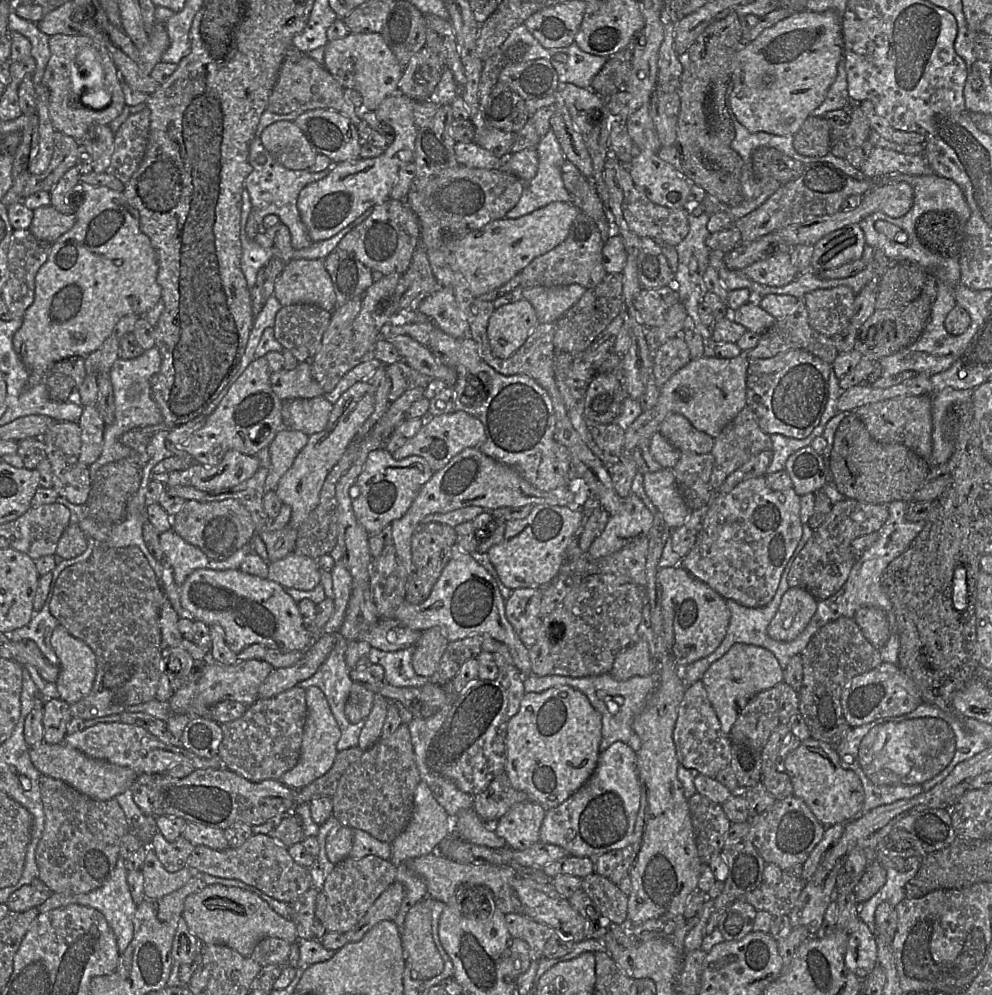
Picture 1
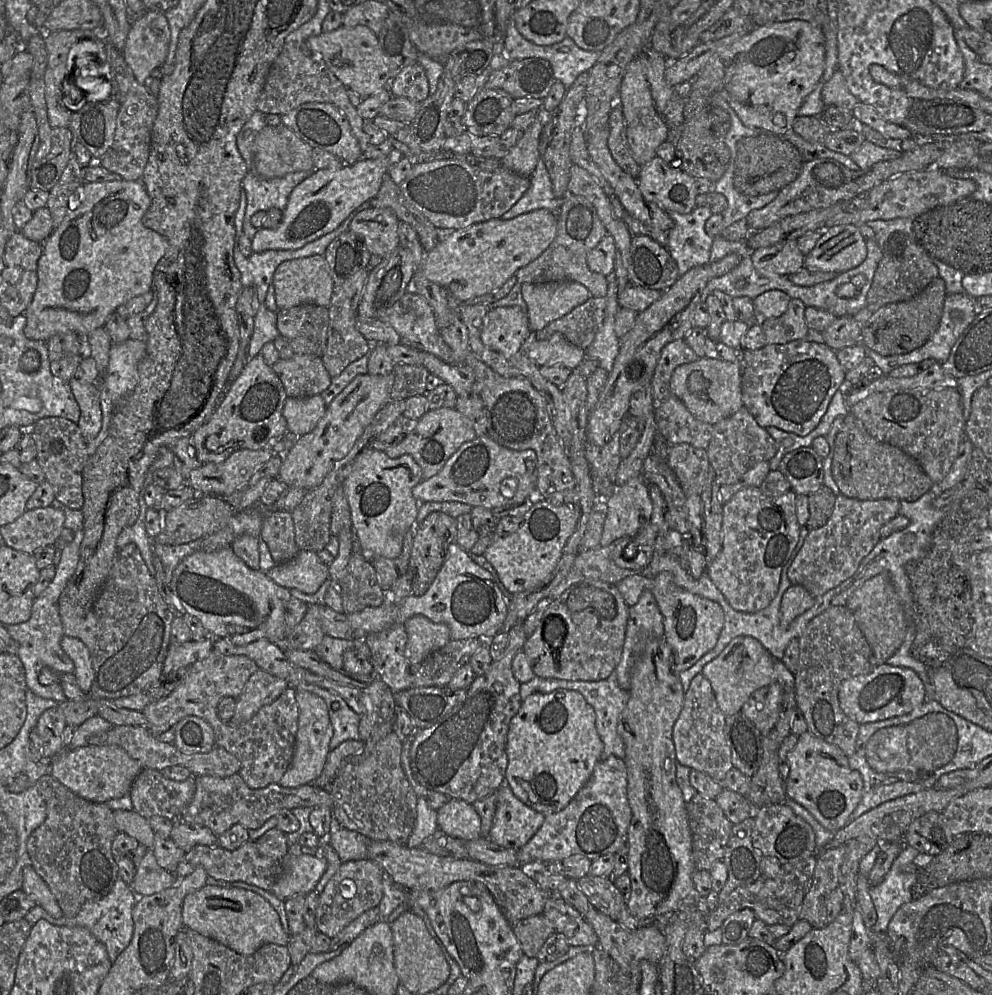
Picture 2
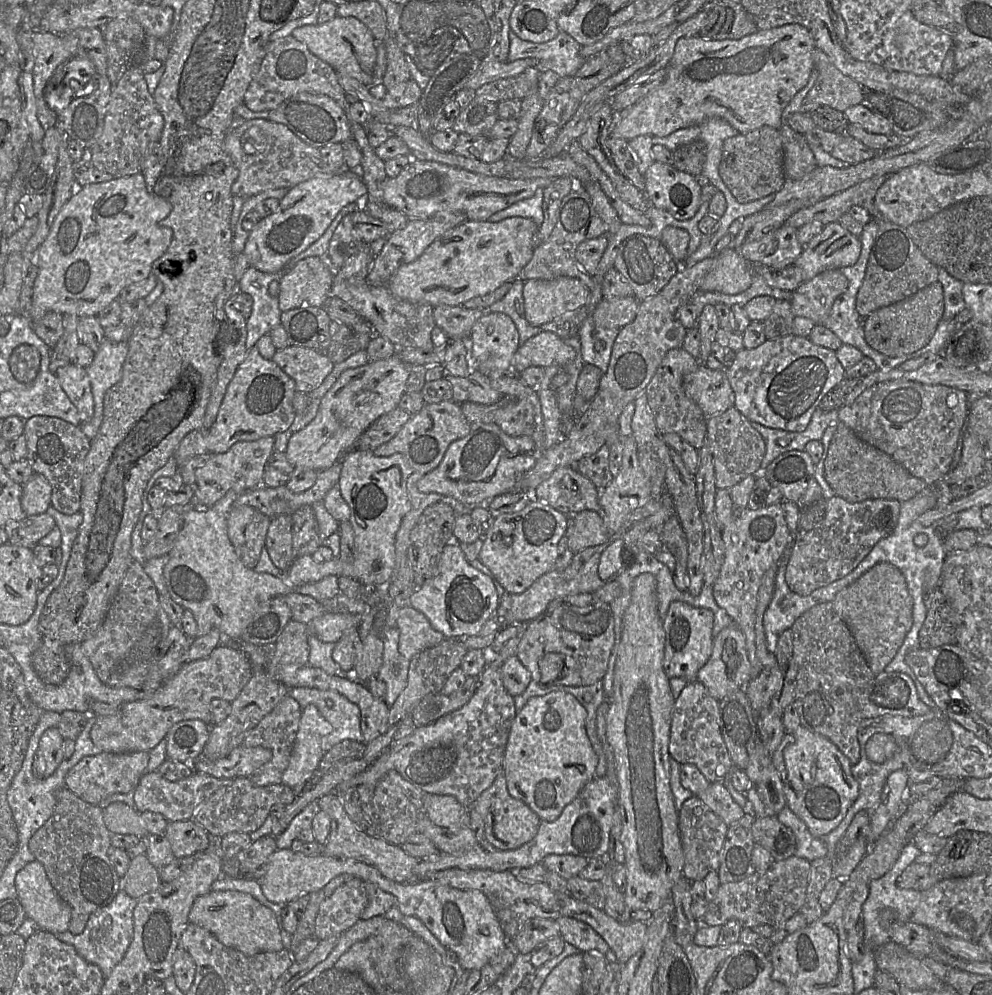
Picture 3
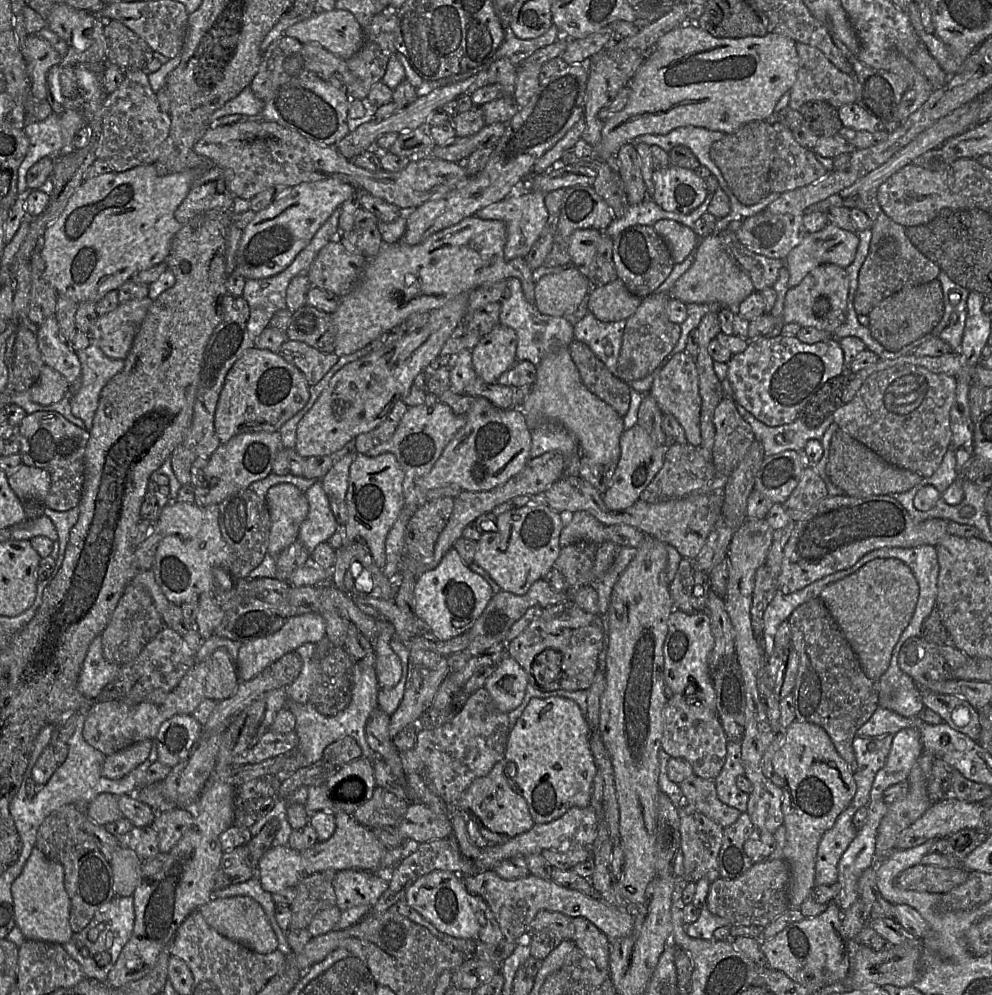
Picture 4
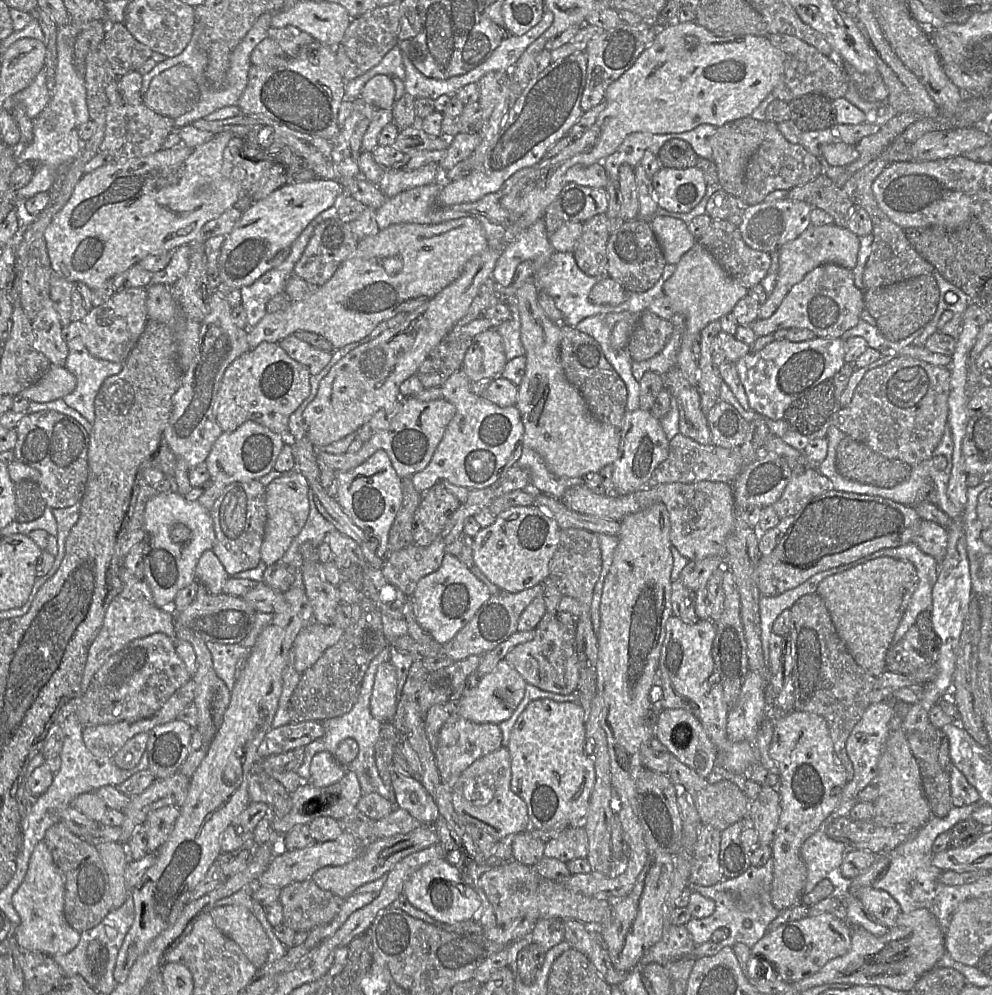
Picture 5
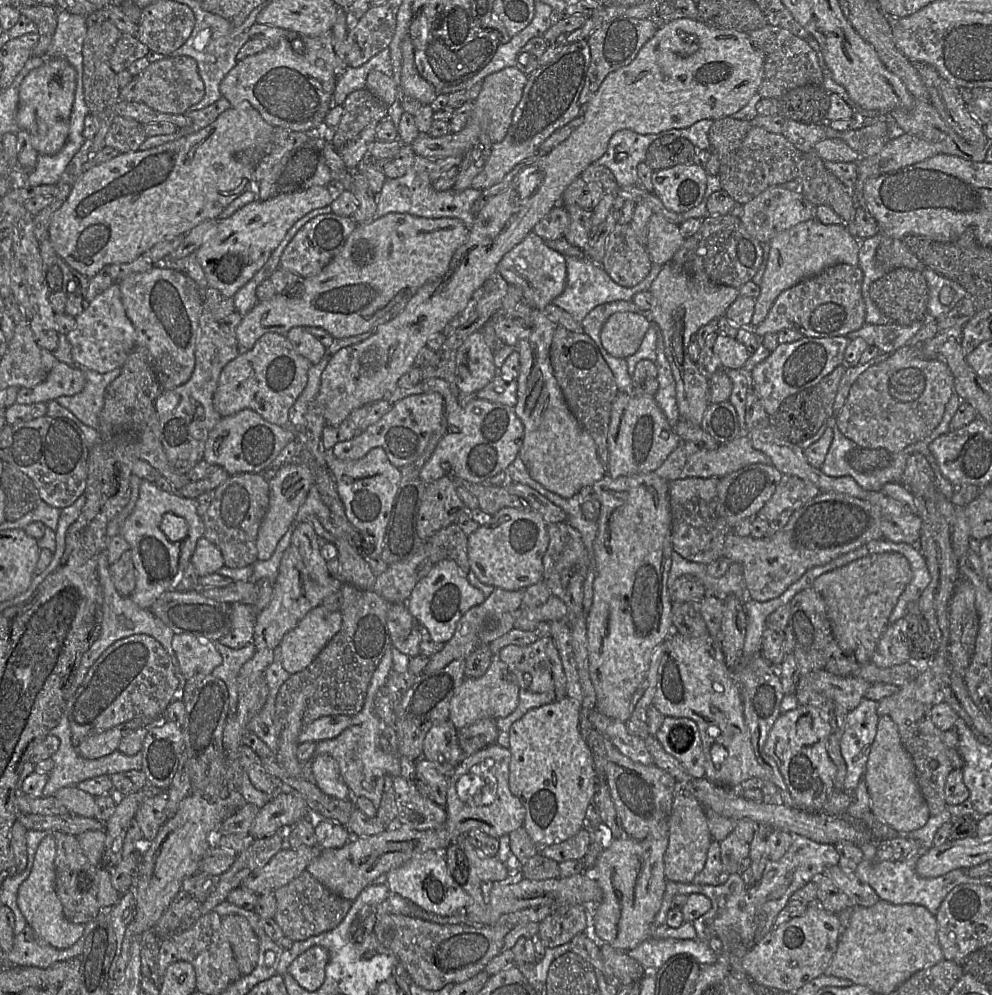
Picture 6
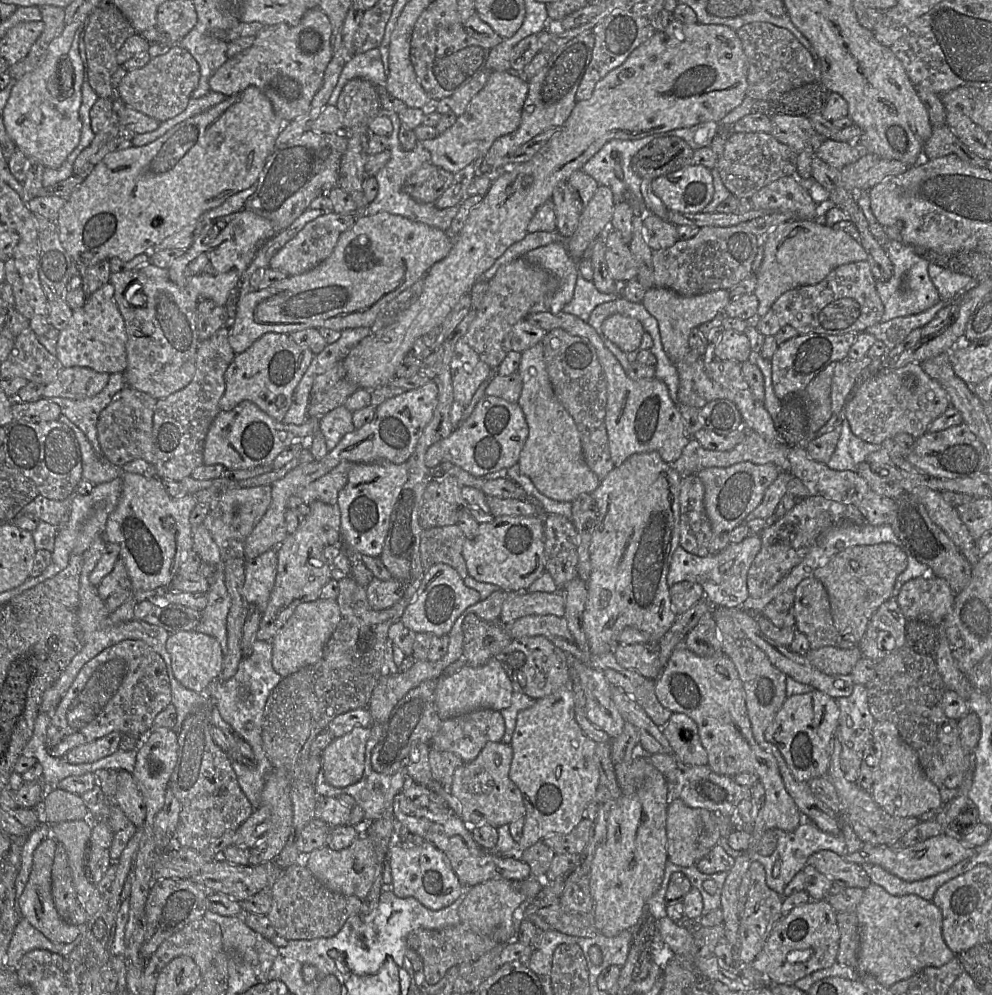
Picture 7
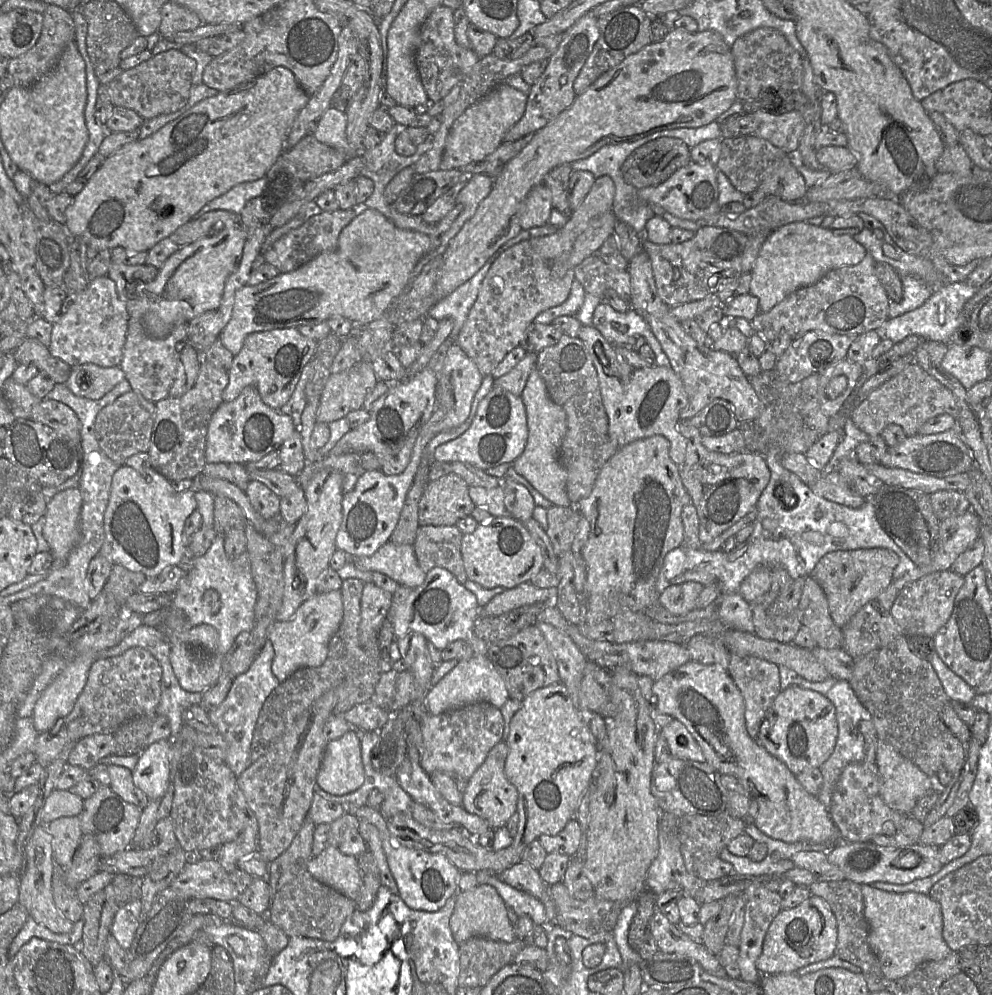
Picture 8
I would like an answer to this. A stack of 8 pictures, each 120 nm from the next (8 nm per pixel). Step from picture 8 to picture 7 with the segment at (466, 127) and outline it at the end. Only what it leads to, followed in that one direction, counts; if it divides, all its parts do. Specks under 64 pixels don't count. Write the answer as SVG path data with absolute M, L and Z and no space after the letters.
M507 71L491 72L484 87L450 128L434 139L420 141L431 154L430 163L453 174L471 163L478 163L495 140L518 128L527 94L528 80L523 75L512 75Z

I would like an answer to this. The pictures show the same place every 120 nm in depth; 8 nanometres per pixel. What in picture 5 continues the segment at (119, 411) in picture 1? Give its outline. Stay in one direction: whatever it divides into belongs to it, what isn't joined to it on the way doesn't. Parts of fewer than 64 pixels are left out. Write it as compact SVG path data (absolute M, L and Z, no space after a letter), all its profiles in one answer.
M79 336L66 342L69 353L64 367L75 376L77 382L74 391L62 399L93 424L96 395L106 378L120 373L123 363L94 357Z

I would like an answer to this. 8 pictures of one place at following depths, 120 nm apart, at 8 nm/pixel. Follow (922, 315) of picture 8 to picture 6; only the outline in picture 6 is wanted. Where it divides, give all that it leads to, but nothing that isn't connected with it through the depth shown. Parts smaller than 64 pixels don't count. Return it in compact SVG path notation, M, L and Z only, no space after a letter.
M923 320L909 326L900 326L893 323L885 325L865 323L859 330L851 332L847 336L850 340L862 337L870 346L878 347L882 353L889 353L907 345L922 325Z

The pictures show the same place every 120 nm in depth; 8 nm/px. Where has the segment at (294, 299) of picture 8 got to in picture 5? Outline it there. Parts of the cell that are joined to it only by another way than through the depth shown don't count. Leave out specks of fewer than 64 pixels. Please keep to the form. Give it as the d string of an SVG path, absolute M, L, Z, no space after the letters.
M462 217L432 225L414 223L390 225L387 228L380 230L379 233L374 236L367 236L359 240L356 250L344 262L340 264L333 276L326 283L319 286L318 290L309 298L302 301L291 301L288 307L284 310L280 310L274 313L267 312L254 327L247 328L247 340L250 349L257 347L263 341L278 343L287 336L293 335L297 330L308 330L322 335L331 343L335 350L340 349L352 342L357 342L369 335L382 321L385 321L398 313L412 312L423 303L431 299L460 275L467 262L473 256L482 253L489 247L490 246L481 223L473 217Z

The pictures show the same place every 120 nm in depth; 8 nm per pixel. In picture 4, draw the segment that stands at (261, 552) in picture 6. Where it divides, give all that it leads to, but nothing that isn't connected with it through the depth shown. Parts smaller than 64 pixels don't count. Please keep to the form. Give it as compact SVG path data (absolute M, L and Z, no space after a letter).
M290 483L271 487L265 501L271 518L267 553L277 557L298 540L300 527L308 515L309 504L306 494Z

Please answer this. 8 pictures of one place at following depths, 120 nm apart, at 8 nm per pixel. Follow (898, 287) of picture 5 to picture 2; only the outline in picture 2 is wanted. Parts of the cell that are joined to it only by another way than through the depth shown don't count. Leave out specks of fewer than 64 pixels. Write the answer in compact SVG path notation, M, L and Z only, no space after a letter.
M937 277L912 299L879 308L864 324L861 343L882 356L903 355L922 347L938 327L946 295L945 283Z

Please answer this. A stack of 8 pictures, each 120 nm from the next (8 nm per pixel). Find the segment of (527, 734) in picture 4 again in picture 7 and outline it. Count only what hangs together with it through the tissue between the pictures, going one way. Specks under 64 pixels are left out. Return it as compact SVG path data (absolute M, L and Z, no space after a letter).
M570 687L559 688L558 690L556 690L555 692L546 697L536 699L535 703L532 706L520 711L517 715L515 729L513 731L513 736L510 745L513 750L513 757L509 771L509 778L519 788L526 809L522 837L518 843L515 842L515 852L512 853L513 856L518 856L524 850L528 849L535 843L542 841L545 837L547 837L550 834L566 835L570 833L578 825L578 823L584 817L586 817L586 809L589 803L596 795L597 787L599 785L600 774L596 762L597 743L591 738L589 738L583 732L579 724L576 722L575 699Z

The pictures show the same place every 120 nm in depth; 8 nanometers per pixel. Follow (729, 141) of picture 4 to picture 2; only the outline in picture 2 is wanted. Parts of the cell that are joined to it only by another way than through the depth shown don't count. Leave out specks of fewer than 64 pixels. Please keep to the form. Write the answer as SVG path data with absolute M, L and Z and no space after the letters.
M760 133L742 138L736 146L734 188L740 194L751 197L779 191L799 176L803 163L801 153L782 136Z

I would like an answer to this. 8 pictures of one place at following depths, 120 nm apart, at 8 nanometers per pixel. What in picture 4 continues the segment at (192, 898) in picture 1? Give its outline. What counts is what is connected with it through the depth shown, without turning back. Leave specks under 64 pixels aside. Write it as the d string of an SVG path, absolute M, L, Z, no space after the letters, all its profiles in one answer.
M248 896L212 898L199 908L205 921L222 936L238 942L250 950L268 954L278 947L277 936L262 906Z

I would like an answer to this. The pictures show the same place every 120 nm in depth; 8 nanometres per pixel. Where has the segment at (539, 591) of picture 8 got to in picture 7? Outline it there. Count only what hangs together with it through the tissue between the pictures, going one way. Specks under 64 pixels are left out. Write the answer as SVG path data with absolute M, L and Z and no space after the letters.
M510 592L502 605L499 622L505 625L524 616L546 614L564 616L565 601L561 592Z

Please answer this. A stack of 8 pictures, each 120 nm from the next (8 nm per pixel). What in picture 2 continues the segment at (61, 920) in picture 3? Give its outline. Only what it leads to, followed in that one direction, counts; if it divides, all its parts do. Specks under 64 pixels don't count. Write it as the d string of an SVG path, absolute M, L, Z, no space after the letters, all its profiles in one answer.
M28 865L23 869L22 890L36 903L36 905L41 906L52 917L60 918L63 916L63 911L55 896L32 865Z

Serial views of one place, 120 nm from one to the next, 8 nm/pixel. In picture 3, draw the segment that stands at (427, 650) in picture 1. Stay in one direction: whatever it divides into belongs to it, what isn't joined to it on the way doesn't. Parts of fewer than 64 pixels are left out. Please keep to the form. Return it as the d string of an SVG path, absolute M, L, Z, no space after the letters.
M410 605L399 609L397 627L400 633L399 652L408 660L446 639L441 632L433 628L422 612Z

